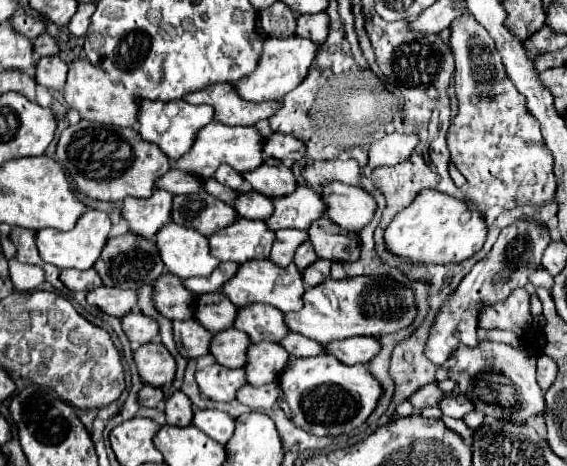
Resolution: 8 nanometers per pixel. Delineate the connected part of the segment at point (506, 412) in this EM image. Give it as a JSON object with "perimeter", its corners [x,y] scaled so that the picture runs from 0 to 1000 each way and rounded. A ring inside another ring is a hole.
{"perimeter":[[[845,734],[838,747],[810,742],[795,764],[806,773],[788,798],[802,815],[820,850],[834,858],[838,876],[855,884],[873,901],[905,901],[905,910],[926,910],[933,893],[961,893],[958,837],[944,811],[944,773],[947,760],[929,755],[926,747],[912,751],[894,738],[877,734]]]}

